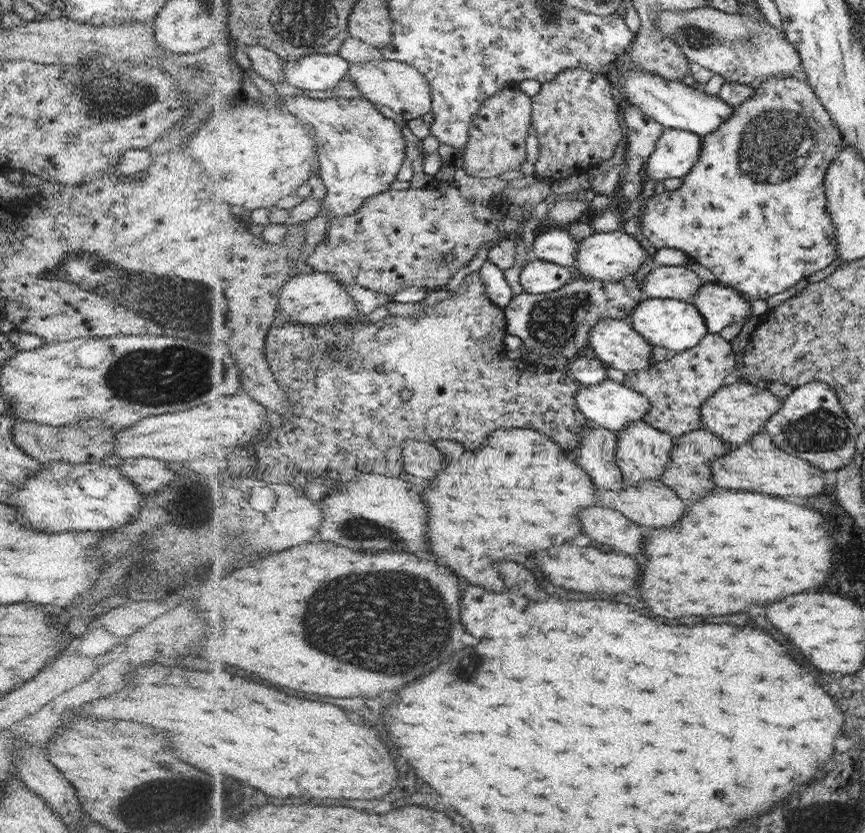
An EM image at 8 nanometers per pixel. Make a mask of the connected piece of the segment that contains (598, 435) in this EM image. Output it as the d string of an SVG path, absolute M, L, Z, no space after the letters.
M590 425L579 432L580 446L573 451L598 488L609 492L625 490L623 474L616 464L617 434L606 428Z

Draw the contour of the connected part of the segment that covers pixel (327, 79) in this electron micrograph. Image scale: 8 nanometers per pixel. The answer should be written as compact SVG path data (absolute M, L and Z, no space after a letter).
M341 54L310 55L298 61L284 61L284 79L288 85L303 91L327 91L334 89L342 80L348 79L350 67L352 63Z

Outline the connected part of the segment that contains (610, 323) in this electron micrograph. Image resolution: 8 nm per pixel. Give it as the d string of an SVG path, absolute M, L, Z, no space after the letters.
M600 319L592 327L590 355L626 373L646 370L657 362L652 344L622 319Z

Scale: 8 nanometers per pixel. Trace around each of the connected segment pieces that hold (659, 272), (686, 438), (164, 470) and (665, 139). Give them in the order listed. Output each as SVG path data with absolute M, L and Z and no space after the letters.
M686 265L653 267L644 278L644 292L650 299L692 300L705 280Z
M702 428L676 437L674 438L670 461L666 464L664 475L662 475L660 480L678 498L686 502L698 501L700 497L708 495L708 493L717 488L713 481L712 461L718 456L723 456L725 452L729 452L730 448L731 446L722 438Z
M129 458L118 467L122 476L132 480L132 484L136 484L138 492L144 495L154 495L156 491L160 491L166 483L172 481L172 476L176 473L172 472L168 466L170 461L158 460L154 458Z
M666 128L656 143L656 150L648 159L647 176L650 180L662 181L666 178L682 178L688 174L702 147L702 137L675 128Z

